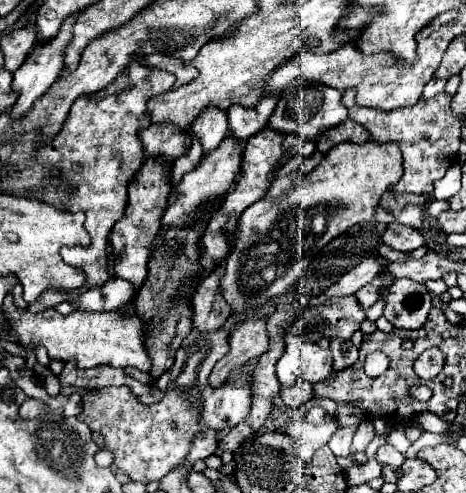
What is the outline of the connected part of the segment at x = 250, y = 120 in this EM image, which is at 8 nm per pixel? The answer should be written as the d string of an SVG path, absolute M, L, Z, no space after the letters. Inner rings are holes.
M280 92L264 94L256 108L242 108L238 104L228 108L228 122L230 122L230 134L238 140L248 140L262 128L266 128L268 118L272 116L276 102L280 98Z

